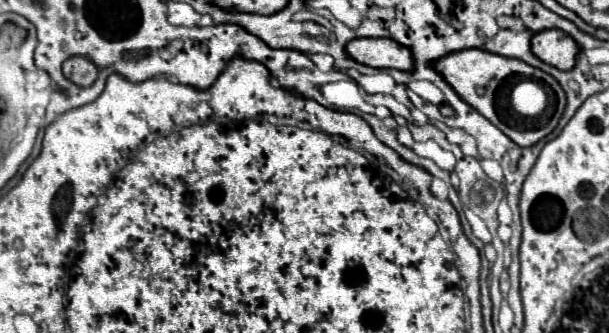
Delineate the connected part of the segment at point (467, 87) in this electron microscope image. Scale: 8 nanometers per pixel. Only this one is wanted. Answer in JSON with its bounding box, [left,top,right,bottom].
[434,48,566,146]

